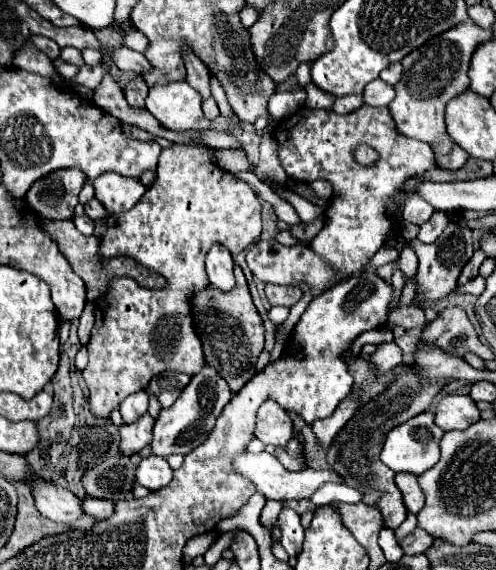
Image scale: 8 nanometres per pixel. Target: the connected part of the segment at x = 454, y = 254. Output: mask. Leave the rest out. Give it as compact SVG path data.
M450 220L450 224L446 226L446 230L438 236L436 242L432 244L422 244L420 240L412 240L410 246L414 248L416 256L418 256L418 294L414 304L420 306L422 300L438 300L446 294L450 294L456 288L456 278L460 276L460 270L464 268L464 264L472 258L472 230L466 226L460 226L458 222Z

